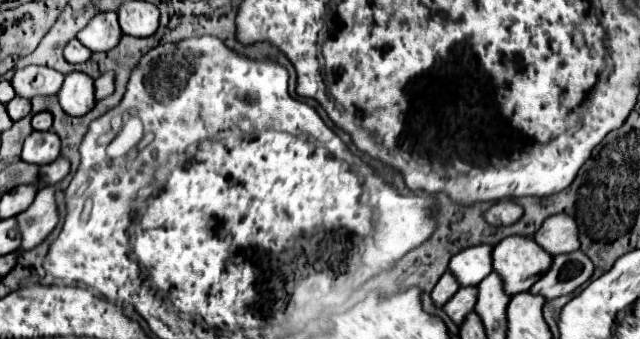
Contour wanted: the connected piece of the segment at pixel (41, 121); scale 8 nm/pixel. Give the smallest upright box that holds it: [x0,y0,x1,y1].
[32,112,52,130]

